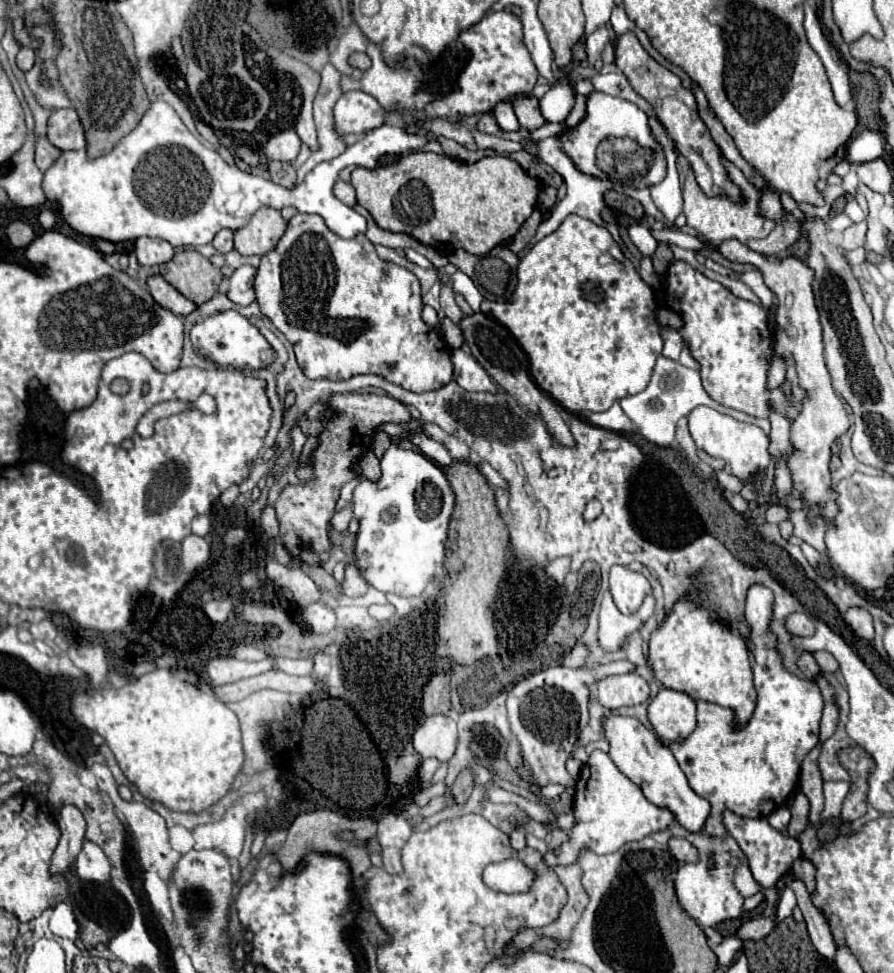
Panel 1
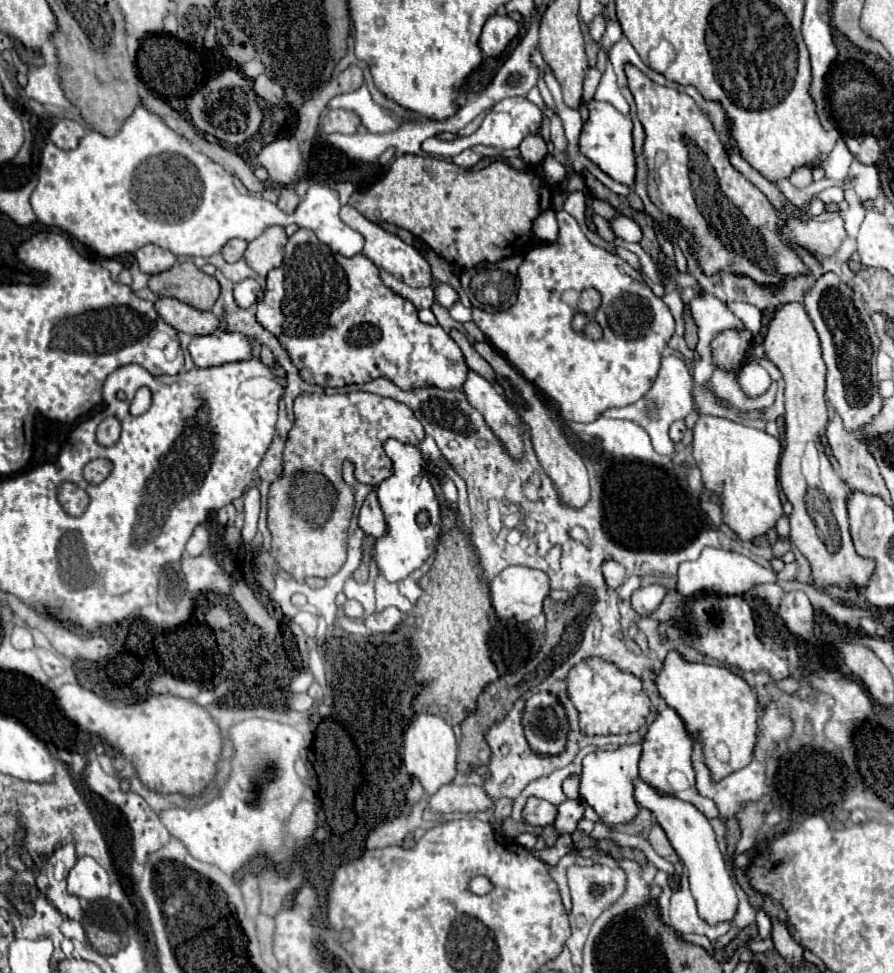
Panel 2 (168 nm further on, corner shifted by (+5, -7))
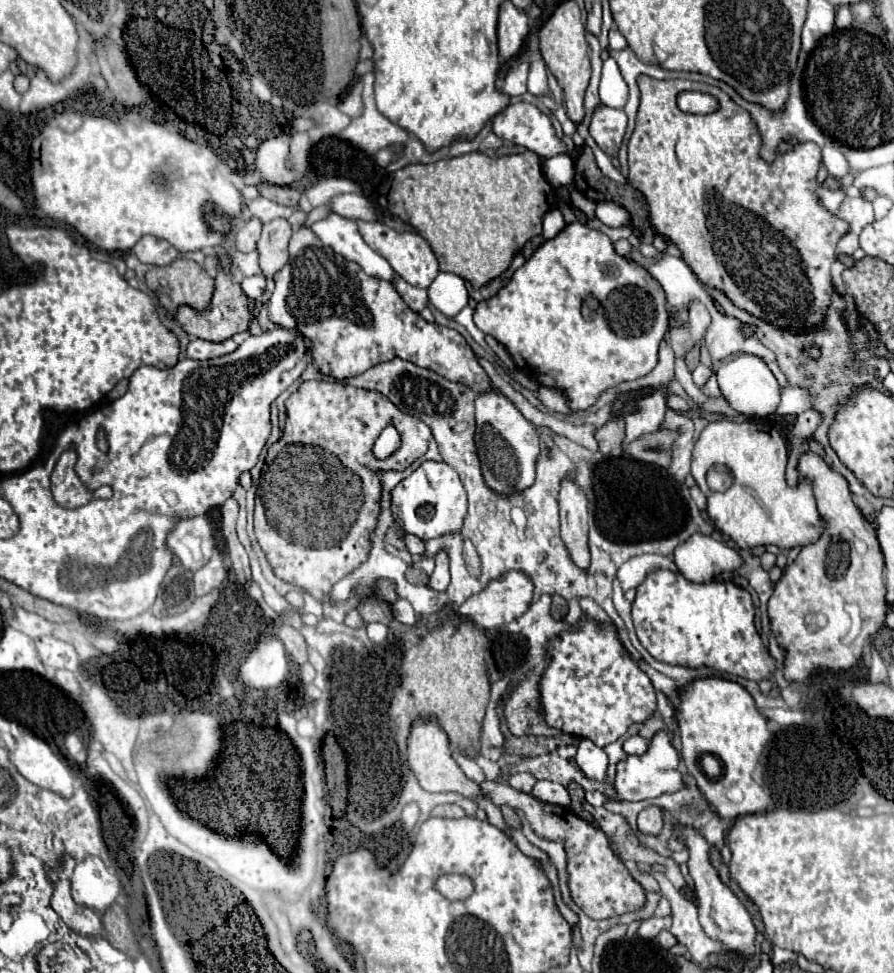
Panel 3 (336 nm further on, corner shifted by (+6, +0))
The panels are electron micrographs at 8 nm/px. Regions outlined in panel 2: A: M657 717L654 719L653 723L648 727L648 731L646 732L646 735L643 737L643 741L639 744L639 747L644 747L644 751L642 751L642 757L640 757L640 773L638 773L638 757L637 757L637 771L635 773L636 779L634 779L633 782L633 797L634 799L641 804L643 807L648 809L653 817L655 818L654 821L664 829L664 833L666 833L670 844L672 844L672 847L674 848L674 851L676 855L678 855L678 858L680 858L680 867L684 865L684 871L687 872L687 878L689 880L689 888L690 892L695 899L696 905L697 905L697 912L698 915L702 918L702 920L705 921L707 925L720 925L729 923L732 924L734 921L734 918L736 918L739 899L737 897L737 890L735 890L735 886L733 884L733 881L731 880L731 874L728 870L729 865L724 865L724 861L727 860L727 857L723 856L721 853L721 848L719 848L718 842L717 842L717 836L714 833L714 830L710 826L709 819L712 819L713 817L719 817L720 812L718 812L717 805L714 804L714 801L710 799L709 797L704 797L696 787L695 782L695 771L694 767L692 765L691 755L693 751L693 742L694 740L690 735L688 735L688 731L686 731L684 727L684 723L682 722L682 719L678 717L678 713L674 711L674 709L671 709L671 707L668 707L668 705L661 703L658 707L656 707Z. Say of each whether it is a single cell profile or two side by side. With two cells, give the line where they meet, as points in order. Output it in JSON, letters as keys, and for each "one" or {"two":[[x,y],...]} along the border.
{"A":{"two":[[636,778],[640,778],[663,795],[676,796],[681,800],[686,800],[708,820]]}}

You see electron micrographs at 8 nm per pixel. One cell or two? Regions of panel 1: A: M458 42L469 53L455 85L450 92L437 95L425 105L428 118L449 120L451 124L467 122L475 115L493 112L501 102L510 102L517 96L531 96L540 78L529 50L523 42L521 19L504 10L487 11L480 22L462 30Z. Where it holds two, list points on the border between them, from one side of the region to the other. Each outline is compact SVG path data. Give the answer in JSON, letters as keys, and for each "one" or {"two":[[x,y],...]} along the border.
{"A":"one"}

